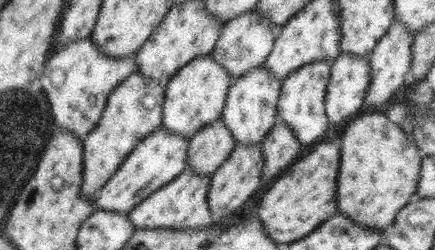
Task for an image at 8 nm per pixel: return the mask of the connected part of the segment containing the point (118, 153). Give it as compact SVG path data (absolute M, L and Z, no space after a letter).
M139 70L110 93L100 121L83 141L84 184L81 195L84 198L95 198L138 142L160 128L164 120L164 95L165 86L160 86L151 78L145 78Z

